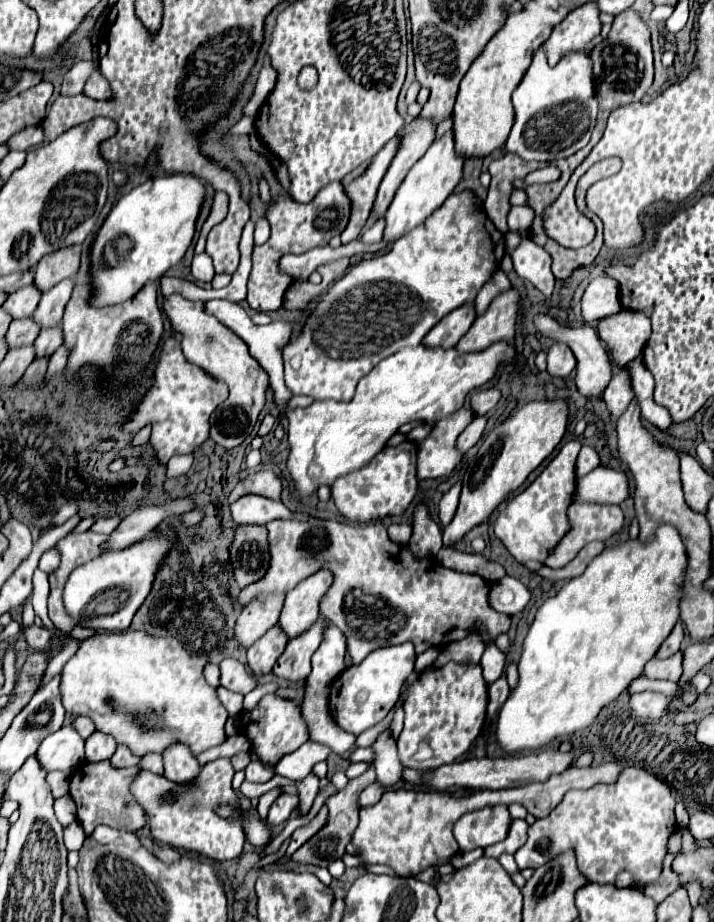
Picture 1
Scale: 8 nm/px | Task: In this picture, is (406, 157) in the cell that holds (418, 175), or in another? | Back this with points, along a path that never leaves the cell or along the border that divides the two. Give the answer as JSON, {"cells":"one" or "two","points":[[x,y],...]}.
{"cells":"two","points":[[384,216],[407,172],[409,172],[413,164],[417,163],[417,160],[420,160],[425,155],[425,152],[433,144],[436,137]]}

